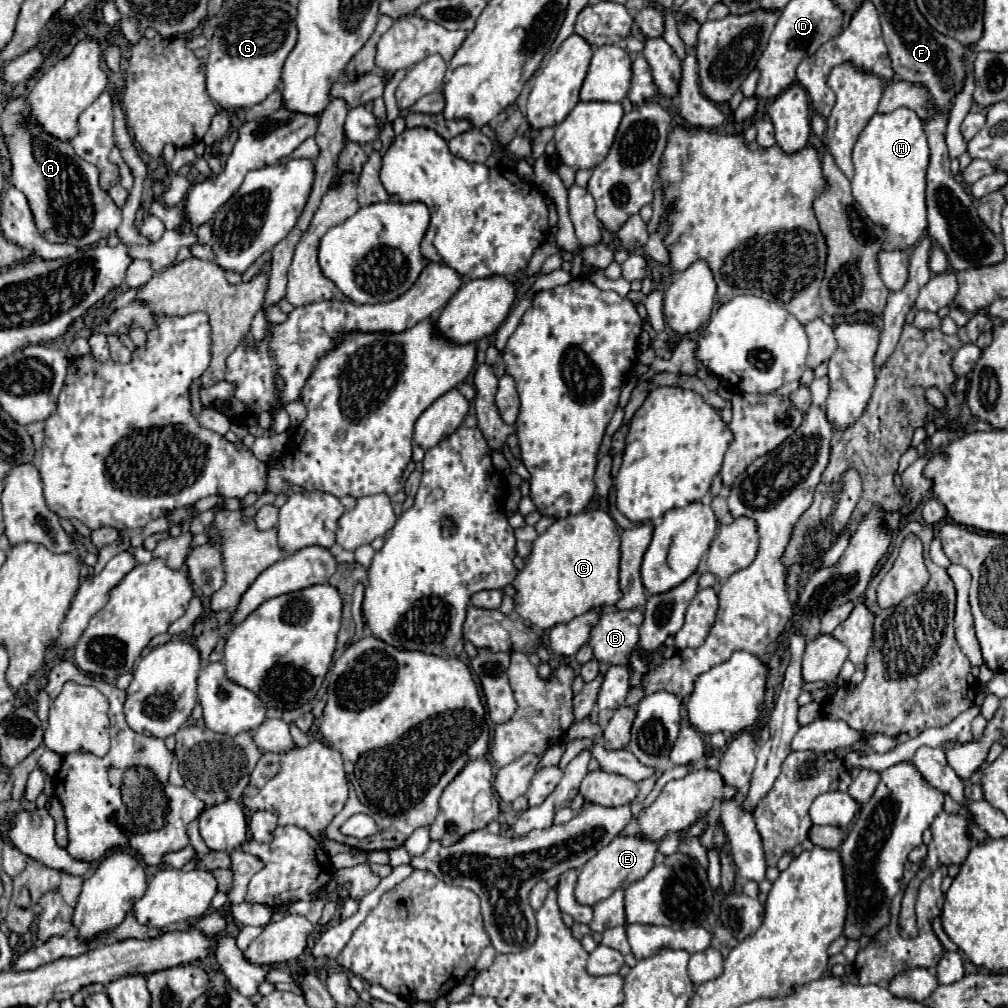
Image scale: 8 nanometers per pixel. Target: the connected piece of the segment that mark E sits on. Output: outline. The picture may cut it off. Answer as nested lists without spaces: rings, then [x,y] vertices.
[[[616,836],[606,848],[602,848],[594,858],[590,858],[584,868],[578,874],[576,880],[576,888],[574,888],[574,896],[578,904],[584,906],[594,906],[602,900],[606,900],[608,896],[612,896],[618,888],[628,888],[632,882],[644,878],[644,874],[648,874],[648,870],[654,866],[654,858],[656,858],[656,846],[654,842],[648,842],[644,838],[638,836]]]

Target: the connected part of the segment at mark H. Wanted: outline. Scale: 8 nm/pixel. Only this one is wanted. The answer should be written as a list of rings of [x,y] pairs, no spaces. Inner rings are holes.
[[[900,108],[890,114],[874,114],[854,146],[852,162],[852,196],[872,222],[884,226],[884,250],[910,250],[928,228],[928,142],[924,122],[908,108]]]

